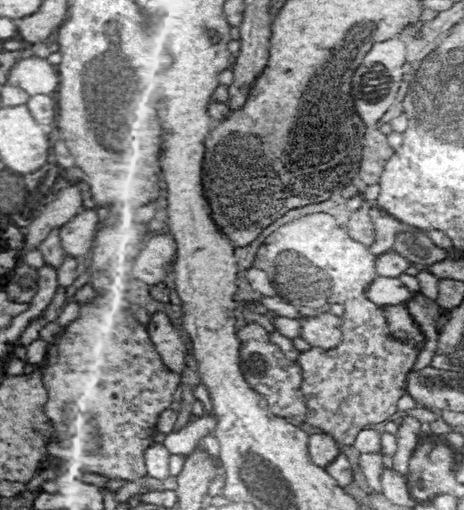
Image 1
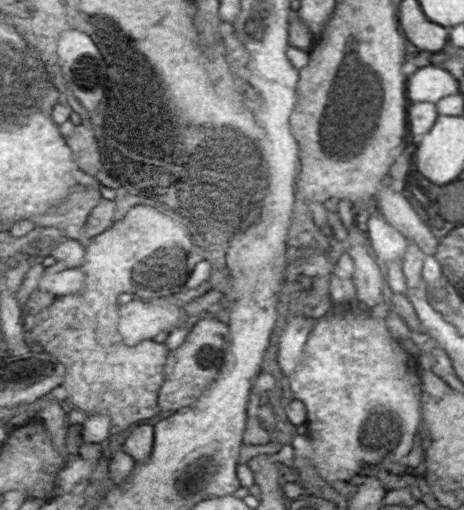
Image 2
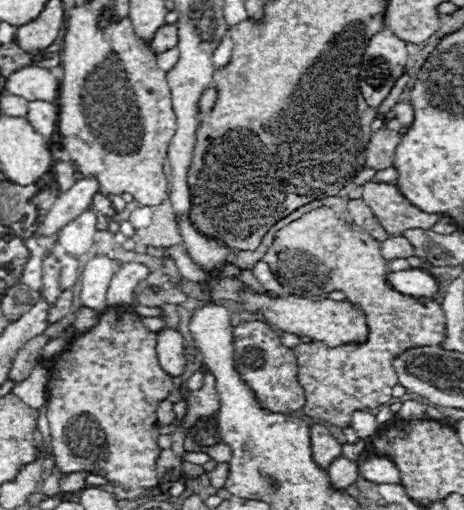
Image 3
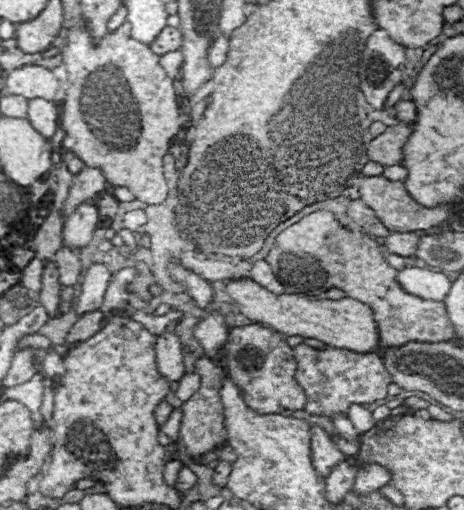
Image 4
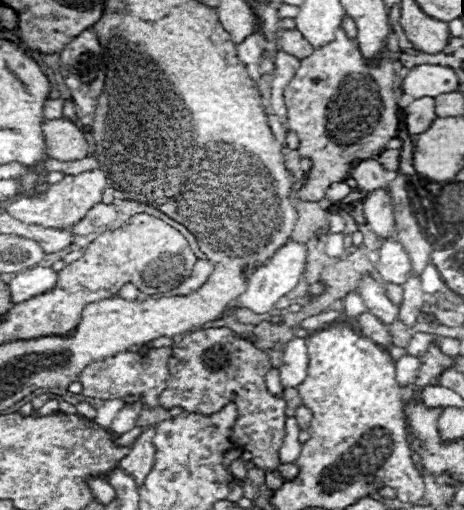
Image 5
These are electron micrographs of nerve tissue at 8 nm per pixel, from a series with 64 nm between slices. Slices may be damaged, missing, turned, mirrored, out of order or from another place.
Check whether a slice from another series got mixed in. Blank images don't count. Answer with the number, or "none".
none

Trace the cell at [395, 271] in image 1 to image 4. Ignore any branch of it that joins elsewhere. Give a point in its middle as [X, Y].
[404, 245]

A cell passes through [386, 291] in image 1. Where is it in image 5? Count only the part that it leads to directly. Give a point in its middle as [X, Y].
[40, 280]

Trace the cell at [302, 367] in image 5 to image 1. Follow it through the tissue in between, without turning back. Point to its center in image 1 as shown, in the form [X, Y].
[166, 341]

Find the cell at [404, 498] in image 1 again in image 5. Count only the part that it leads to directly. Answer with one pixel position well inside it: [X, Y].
[102, 490]

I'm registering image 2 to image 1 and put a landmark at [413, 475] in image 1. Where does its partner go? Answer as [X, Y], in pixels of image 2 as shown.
[48, 466]

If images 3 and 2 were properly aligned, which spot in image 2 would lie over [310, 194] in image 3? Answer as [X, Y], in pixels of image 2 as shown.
[153, 194]

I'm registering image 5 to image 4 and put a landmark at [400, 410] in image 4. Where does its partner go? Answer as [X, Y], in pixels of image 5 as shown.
[63, 410]

